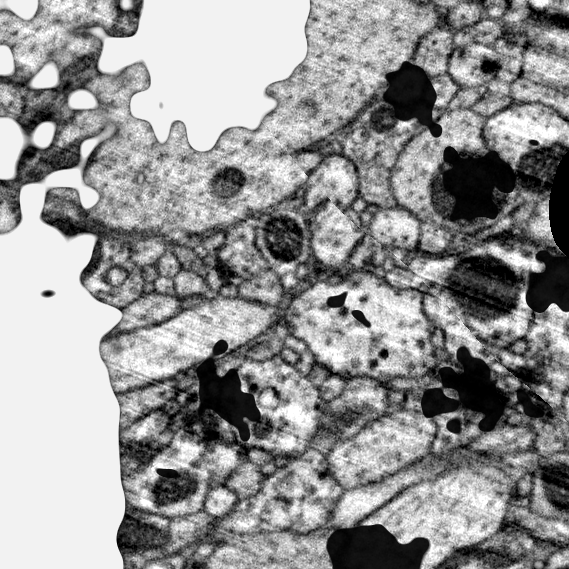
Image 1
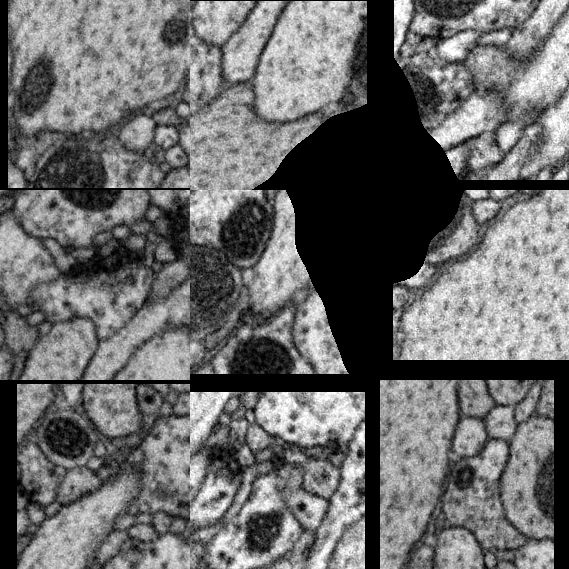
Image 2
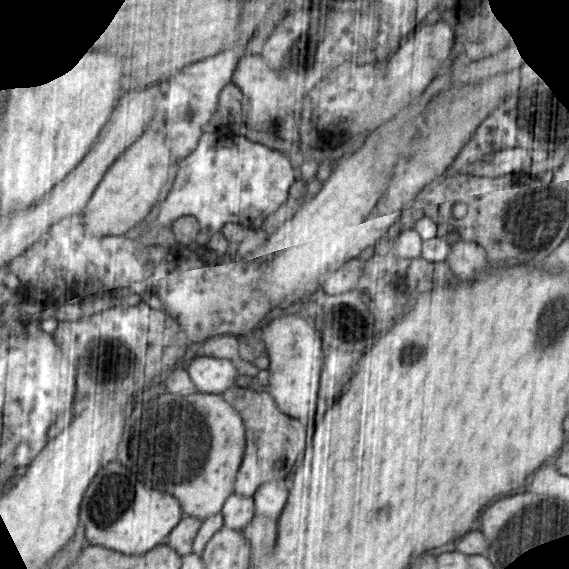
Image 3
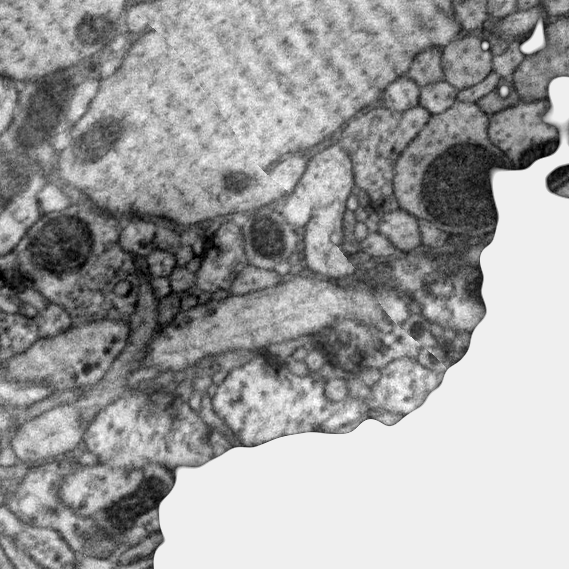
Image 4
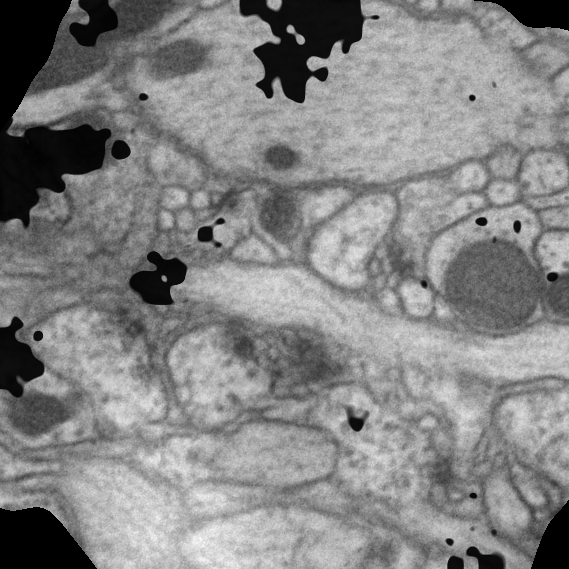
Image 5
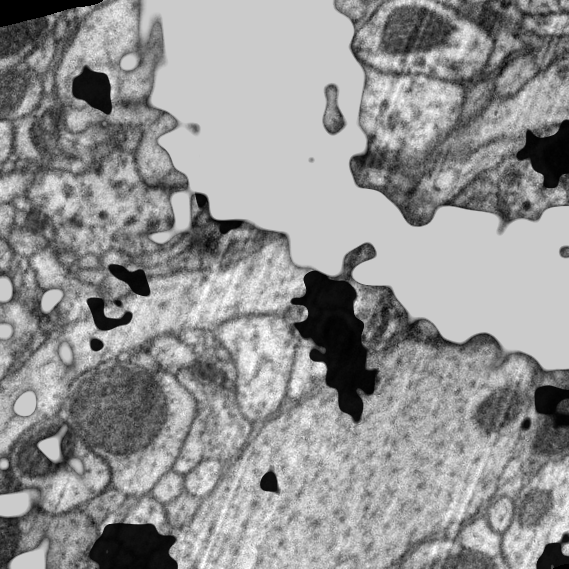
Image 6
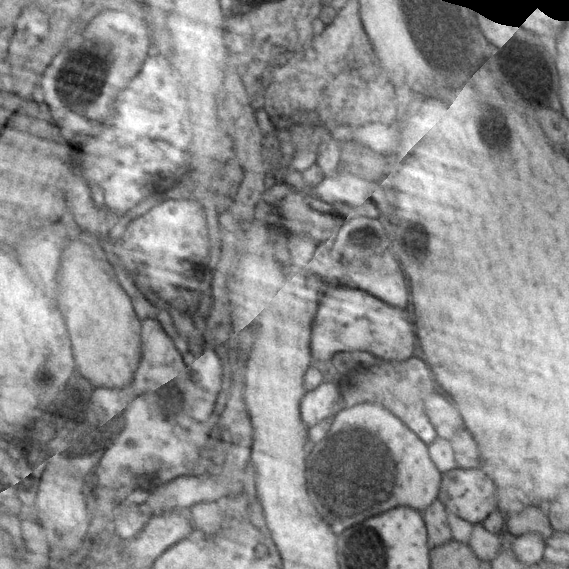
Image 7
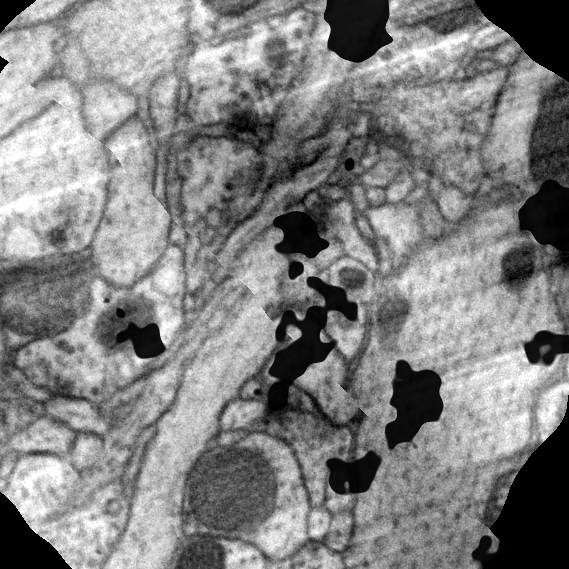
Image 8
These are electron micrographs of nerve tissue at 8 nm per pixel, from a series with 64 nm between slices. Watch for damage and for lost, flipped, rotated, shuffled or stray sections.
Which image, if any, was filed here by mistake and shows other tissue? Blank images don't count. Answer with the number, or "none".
none

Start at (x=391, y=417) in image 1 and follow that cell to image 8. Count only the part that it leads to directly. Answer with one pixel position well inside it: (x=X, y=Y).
(x=131, y=236)

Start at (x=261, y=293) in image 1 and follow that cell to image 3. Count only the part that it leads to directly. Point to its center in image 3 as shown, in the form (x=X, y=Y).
(x=344, y=278)

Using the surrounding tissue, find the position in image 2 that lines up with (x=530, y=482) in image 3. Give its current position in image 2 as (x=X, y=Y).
(x=431, y=276)

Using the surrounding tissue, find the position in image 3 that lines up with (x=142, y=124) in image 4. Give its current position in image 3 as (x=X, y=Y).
(x=517, y=365)

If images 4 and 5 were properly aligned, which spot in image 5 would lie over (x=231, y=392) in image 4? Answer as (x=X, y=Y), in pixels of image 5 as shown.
(x=189, y=345)

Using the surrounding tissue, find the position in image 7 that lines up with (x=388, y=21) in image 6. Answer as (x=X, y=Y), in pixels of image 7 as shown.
(x=64, y=103)

